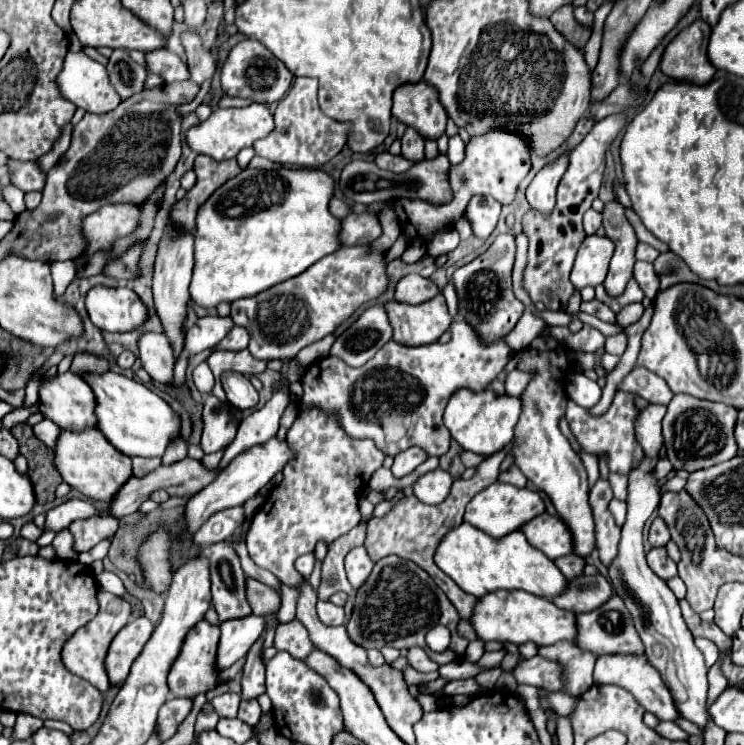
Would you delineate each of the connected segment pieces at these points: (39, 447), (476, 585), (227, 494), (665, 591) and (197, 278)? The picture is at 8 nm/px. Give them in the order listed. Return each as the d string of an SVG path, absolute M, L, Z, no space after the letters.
M23 422L11 428L13 436L19 440L19 452L29 460L29 478L35 486L37 504L47 504L55 500L55 488L63 482L61 474L53 466L51 450L33 434L33 428Z
M463 522L443 538L435 552L435 562L465 592L477 598L481 598L481 594L489 594L489 590L525 590L553 600L557 594L563 594L565 586L569 586L569 580L561 574L561 570L557 570L555 562L533 544L529 544L521 530L497 540L483 530Z
M271 438L269 442L253 446L247 452L239 454L209 486L205 486L205 490L197 492L185 504L185 522L187 522L189 532L195 534L205 524L205 520L209 520L215 512L221 512L231 506L239 506L241 502L247 502L249 498L253 498L279 470L283 470L283 466L291 458L293 458L293 454L291 454L287 442L279 442L277 438Z
M649 404L645 410L639 412L637 418L637 440L645 450L645 460L631 472L629 476L629 498L627 498L627 520L623 524L623 534L619 542L619 554L609 566L609 582L615 590L625 600L627 610L633 616L635 628L645 644L645 654L649 662L659 670L665 686L669 688L675 706L679 714L701 728L707 722L707 710L705 710L705 700L707 700L707 668L703 662L703 654L699 648L693 644L693 636L681 616L679 602L675 594L669 590L665 580L655 576L655 572L647 566L645 562L645 552L643 552L643 540L641 540L641 530L645 520L653 514L657 508L661 496L659 496L659 486L657 480L649 474L657 460L659 460L659 448L663 442L661 436L661 420L665 416L667 406L659 404Z
M245 168L241 170L241 174L237 174L235 178L231 178L229 182L225 182L223 186L219 186L205 204L201 204L199 212L197 212L197 228L195 228L195 268L193 268L193 280L189 286L191 292L191 300L197 306L203 308L215 308L221 302L233 302L237 298L249 298L255 296L271 286L275 286L277 282L285 282L297 274L301 274L303 270L307 270L311 264L315 264L319 258L335 252L341 244L337 240L339 234L339 220L331 216L329 212L329 200L333 196L333 178L323 172L323 170L297 170L297 168L281 168L281 170L253 170L253 168Z

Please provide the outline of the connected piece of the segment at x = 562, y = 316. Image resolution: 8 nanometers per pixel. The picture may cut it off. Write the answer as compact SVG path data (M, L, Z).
M543 310L543 312L539 312L539 316L543 316L547 320L547 324L557 324L557 326L569 326L573 322L571 316L565 312L555 312L555 316L553 316L553 312Z

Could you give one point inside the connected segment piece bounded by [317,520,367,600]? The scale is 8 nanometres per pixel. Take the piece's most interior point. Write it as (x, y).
(333, 579)

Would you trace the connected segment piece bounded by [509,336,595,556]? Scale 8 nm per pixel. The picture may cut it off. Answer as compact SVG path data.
M537 336L527 348L519 350L517 354L517 370L531 374L531 380L521 394L521 418L515 426L515 442L509 454L513 456L513 464L519 466L521 472L553 500L559 516L573 532L573 552L579 556L587 556L595 546L593 512L589 510L587 470L579 454L573 450L573 446L559 428L567 406L567 394L563 392L561 380L571 370L569 352L555 338Z

